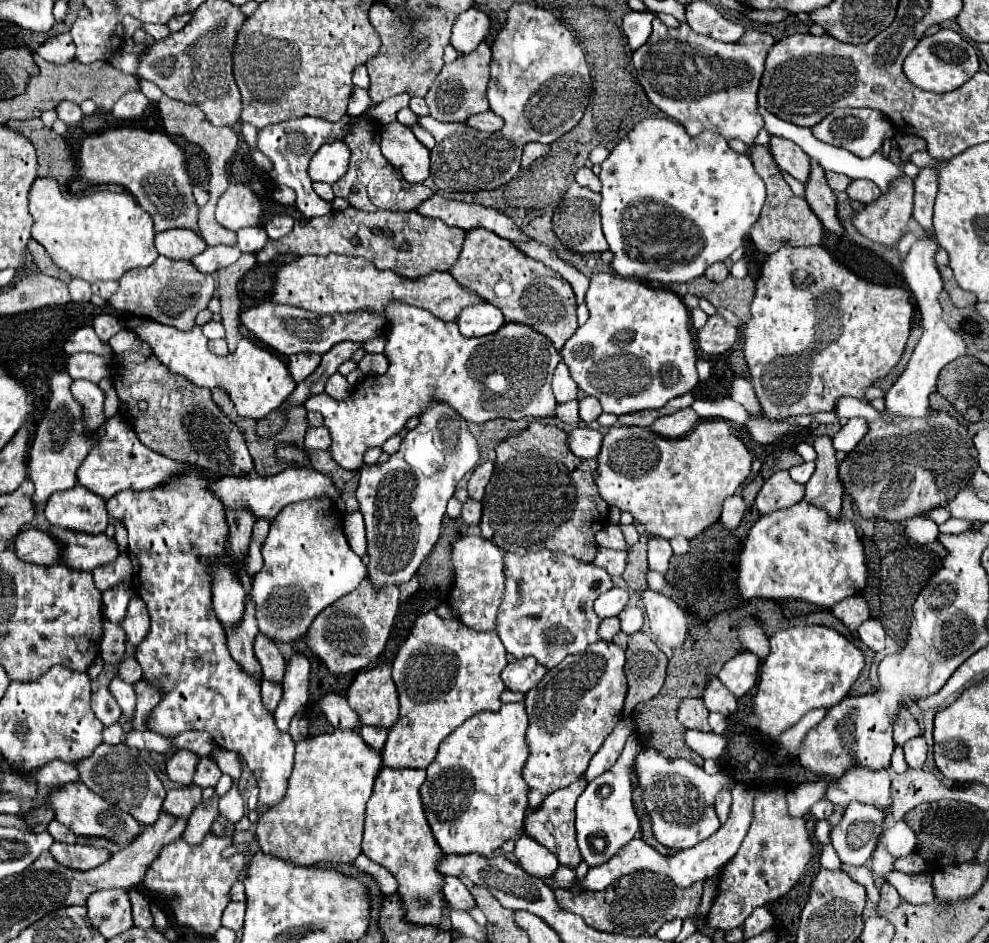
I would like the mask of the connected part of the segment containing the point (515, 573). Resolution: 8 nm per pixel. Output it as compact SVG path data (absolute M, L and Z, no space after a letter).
M538 551L528 555L504 555L504 573L506 573L506 595L498 609L498 637L502 639L506 651L516 659L534 657L546 669L556 667L564 657L584 651L590 643L598 641L600 621L594 611L594 601L612 587L612 579L606 569L596 567L594 563L586 563L572 555L560 551Z

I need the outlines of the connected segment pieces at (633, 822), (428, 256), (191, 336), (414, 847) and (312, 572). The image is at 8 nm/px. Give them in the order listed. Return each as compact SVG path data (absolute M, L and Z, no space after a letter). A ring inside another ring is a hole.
M632 733L618 757L618 761L600 777L588 783L584 793L578 797L576 803L576 839L582 853L582 859L590 865L602 865L608 863L620 847L624 847L628 841L632 841L640 829L636 811L632 807L632 781L630 781L630 765L634 763L638 751L642 749L642 743L636 733ZM602 785L610 787L610 793L602 797L600 789Z
M348 207L346 211L332 211L330 215L296 223L290 235L282 237L280 241L270 239L256 257L258 257L258 263L266 263L280 253L292 253L292 255L338 253L348 257L368 259L380 271L394 269L396 273L402 273L408 279L418 279L432 271L450 271L450 267L460 257L464 235L466 233L460 227L448 227L440 219L420 215L418 211L366 213L366 211ZM372 225L374 225L374 231L372 231Z
M144 321L136 329L136 335L154 349L158 359L174 375L186 377L196 387L226 391L232 397L232 403L240 417L250 417L250 419L266 417L274 407L280 407L286 395L290 395L290 391L294 391L296 387L288 375L286 363L278 355L254 345L246 338L240 340L234 353L218 357L208 351L206 347L208 339L202 335L198 325L192 331L184 333L174 327L160 325L156 321Z
M384 767L378 773L374 793L366 805L364 841L362 853L386 867L398 881L398 895L404 907L404 919L414 925L438 927L444 909L444 875L438 871L444 859L432 829L426 819L426 811L420 797L420 787L426 781L424 769L390 769Z
M330 497L286 505L270 523L262 555L264 567L254 575L252 583L258 627L266 637L284 643L302 637L322 609L366 579L366 565L346 543L342 515Z

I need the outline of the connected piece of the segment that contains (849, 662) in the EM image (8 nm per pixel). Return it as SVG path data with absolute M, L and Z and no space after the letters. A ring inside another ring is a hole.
M798 625L780 629L770 637L770 655L762 661L760 667L760 681L758 691L754 695L752 715L756 717L754 729L768 739L778 739L786 729L790 729L802 715L806 715L812 709L828 709L842 699L848 697L850 687L856 683L860 671L864 667L864 655L862 651L852 645L846 637L842 637L838 631L824 627L824 625Z

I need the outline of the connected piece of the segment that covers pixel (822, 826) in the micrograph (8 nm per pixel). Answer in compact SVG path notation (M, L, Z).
M818 821L816 823L816 831L814 831L814 835L816 835L816 839L824 845L830 845L830 823L828 821Z

